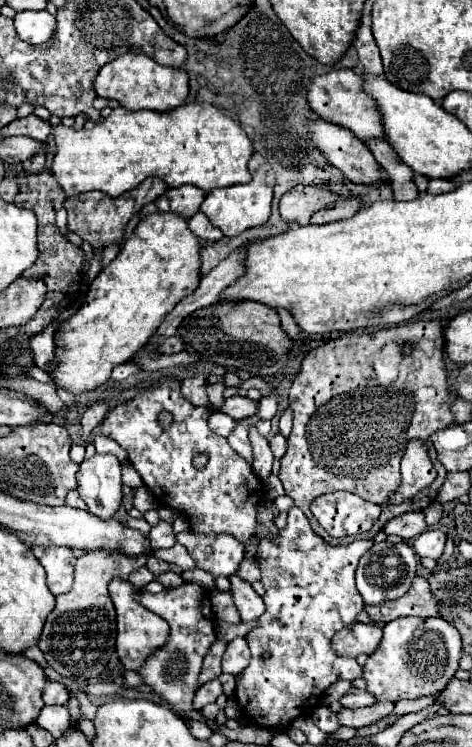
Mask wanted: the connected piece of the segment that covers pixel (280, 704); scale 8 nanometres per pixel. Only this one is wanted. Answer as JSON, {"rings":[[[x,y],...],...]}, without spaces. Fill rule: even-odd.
{"rings":[[[292,507],[288,511],[288,523],[284,529],[278,529],[272,539],[260,541],[256,559],[262,571],[262,583],[266,587],[266,613],[258,619],[260,625],[246,635],[252,659],[250,665],[236,677],[236,701],[250,723],[262,725],[270,731],[284,731],[296,717],[308,715],[314,709],[314,703],[322,699],[324,691],[332,683],[340,679],[354,681],[356,677],[362,677],[362,667],[356,663],[356,659],[338,657],[330,641],[336,631],[352,625],[356,621],[356,615],[364,609],[364,601],[362,597],[358,597],[356,589],[355,572],[360,557],[372,545],[374,543],[368,539],[338,547],[328,545],[312,531],[306,515],[298,507]]]}

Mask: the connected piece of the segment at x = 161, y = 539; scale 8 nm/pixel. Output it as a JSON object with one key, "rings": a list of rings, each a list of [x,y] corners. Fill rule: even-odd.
{"rings":[[[160,521],[156,527],[152,527],[148,537],[154,549],[168,549],[174,545],[174,531],[172,531],[172,525],[166,521]]]}

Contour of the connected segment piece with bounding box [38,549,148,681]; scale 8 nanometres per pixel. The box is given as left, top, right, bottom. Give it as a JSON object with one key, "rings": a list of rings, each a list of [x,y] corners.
{"rings":[[[106,549],[78,553],[74,587],[70,593],[56,597],[56,607],[48,615],[38,641],[38,647],[50,667],[76,681],[100,677],[100,673],[116,655],[116,611],[108,593],[108,585],[114,577],[128,579],[132,571],[146,565],[146,559],[148,557],[122,557],[122,553],[106,553]]]}

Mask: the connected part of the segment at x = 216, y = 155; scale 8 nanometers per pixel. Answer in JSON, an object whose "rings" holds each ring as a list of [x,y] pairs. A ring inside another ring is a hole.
{"rings":[[[186,103],[170,111],[138,111],[138,113],[132,113],[124,107],[116,107],[104,121],[96,123],[90,131],[86,129],[74,131],[72,127],[64,127],[60,123],[54,127],[52,135],[56,143],[52,173],[60,183],[60,187],[66,191],[66,195],[102,191],[108,197],[120,197],[122,193],[138,187],[146,177],[160,177],[168,187],[196,185],[206,193],[216,187],[230,187],[236,183],[250,181],[248,159],[254,153],[252,141],[234,119],[230,119],[222,109],[210,103],[204,105]]]}

